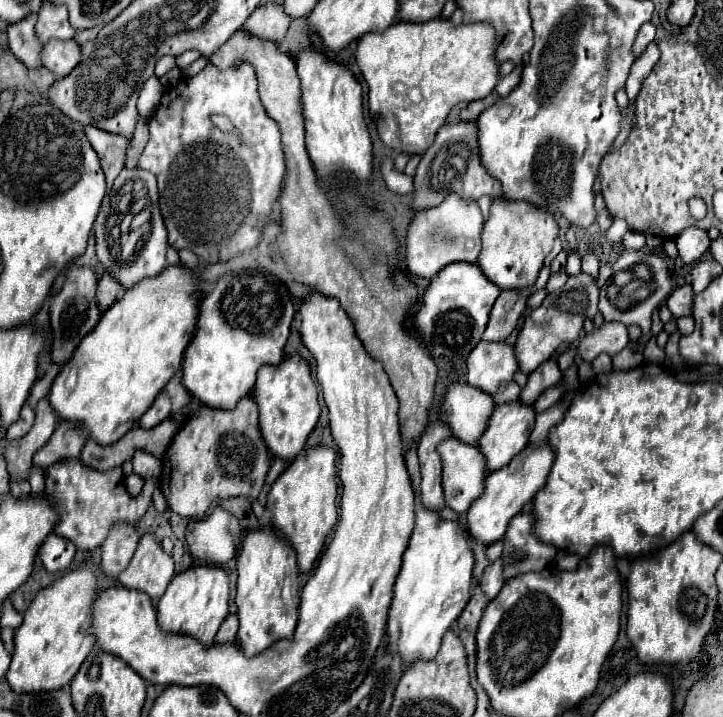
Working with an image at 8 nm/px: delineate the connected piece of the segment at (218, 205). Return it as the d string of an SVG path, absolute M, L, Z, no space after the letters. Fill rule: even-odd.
M208 64L200 74L188 78L188 80L178 80L176 86L170 86L166 90L166 94L162 96L160 100L160 106L154 110L150 122L148 122L148 128L150 128L150 138L146 142L146 148L140 152L138 156L138 168L142 170L150 170L156 178L158 178L158 190L160 190L160 210L162 210L162 218L164 218L164 224L166 224L166 230L168 230L168 244L176 250L182 250L182 248L188 248L192 250L200 262L204 264L214 264L214 262L228 262L240 254L246 254L250 250L254 250L262 236L264 236L264 220L270 216L272 212L272 204L276 202L278 194L280 194L280 186L282 186L282 178L284 178L284 152L282 152L282 142L280 142L280 130L278 130L278 124L268 118L268 114L264 114L264 106L260 104L260 96L258 96L258 80L256 80L256 72L252 68L252 64L242 64L240 68L226 68L226 70L218 70L216 66ZM216 114L222 114L226 116L232 126L234 126L234 136L232 134L224 134L220 128L216 128L212 124L212 116Z

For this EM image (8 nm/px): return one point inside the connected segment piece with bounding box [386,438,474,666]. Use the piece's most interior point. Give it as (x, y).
(433, 586)

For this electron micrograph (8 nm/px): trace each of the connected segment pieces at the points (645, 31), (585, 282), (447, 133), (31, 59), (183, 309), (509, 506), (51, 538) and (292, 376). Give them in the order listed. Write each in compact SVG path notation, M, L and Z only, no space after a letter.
M650 22L642 24L642 28L638 30L636 40L634 40L634 44L632 44L632 52L634 52L636 58L640 58L640 54L644 52L644 48L654 40L654 34L656 34L656 26L654 26L654 24L650 24Z
M580 274L570 276L562 290L548 294L540 308L532 310L532 314L524 320L524 328L518 334L514 344L514 354L518 366L524 374L534 372L542 362L546 362L564 342L574 342L582 330L586 318L594 318L598 312L598 286L592 276Z
M476 122L446 124L438 130L434 144L422 156L414 174L414 200L412 210L426 210L438 206L448 192L458 194L464 200L478 200L480 196L502 196L500 182L484 170L478 154L478 126Z
M28 16L24 18L22 22L16 22L16 24L10 24L6 28L8 32L8 40L10 40L10 50L12 54L22 60L28 68L42 68L42 60L40 60L40 54L42 54L42 42L36 38L36 32L34 32L34 26L36 26L36 16Z
M168 266L158 278L126 290L56 376L48 400L58 418L84 426L100 446L118 442L180 370L184 350L196 330L200 302L196 284L198 278L186 268Z
M548 444L542 446L526 446L522 450L522 454L514 456L510 464L506 464L504 468L490 472L486 476L484 482L484 492L482 496L478 496L478 500L474 500L466 512L466 522L468 522L468 532L474 540L482 542L482 544L492 544L504 538L506 528L510 524L510 520L522 512L522 506L526 502L530 502L534 498L534 494L544 486L548 472L552 468L554 462L554 452L550 452Z
M48 534L48 538L38 548L38 556L42 558L44 568L50 574L66 570L74 562L74 554L76 554L76 546L70 540L60 538L56 534Z
M290 356L276 366L264 364L258 370L252 396L260 410L260 432L270 454L284 460L294 460L304 450L310 432L320 418L318 388L312 380L308 362L300 356Z

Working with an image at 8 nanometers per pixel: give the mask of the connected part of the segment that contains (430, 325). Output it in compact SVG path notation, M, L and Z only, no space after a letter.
M450 262L432 278L424 292L422 304L414 314L416 332L434 356L464 360L480 342L498 294L500 288L492 284L476 264Z

